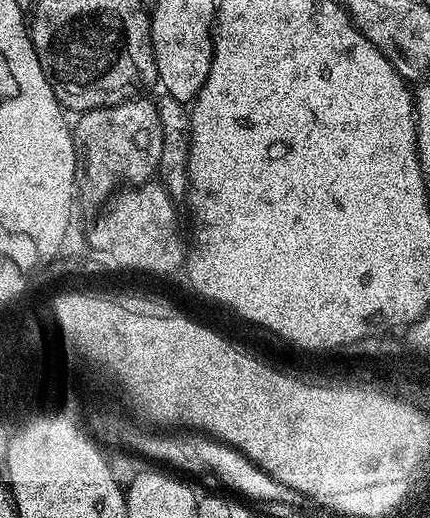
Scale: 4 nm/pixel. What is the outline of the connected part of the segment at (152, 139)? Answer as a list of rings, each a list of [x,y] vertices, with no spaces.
[[[145,100],[122,101],[120,105],[105,105],[102,109],[90,109],[80,114],[81,122],[75,125],[79,189],[91,200],[104,202],[122,184],[121,173],[123,183],[146,180],[151,164],[160,161],[163,127],[159,123],[156,104]]]

